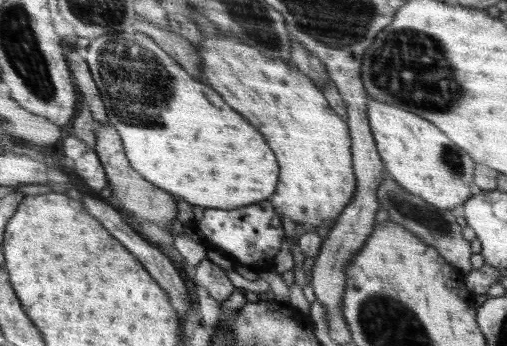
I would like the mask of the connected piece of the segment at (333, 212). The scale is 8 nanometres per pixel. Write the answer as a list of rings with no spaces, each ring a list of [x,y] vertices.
[[[219,36],[202,42],[197,48],[203,64],[201,78],[263,134],[277,156],[281,174],[277,190],[269,198],[274,212],[292,220],[300,235],[321,224],[334,224],[356,191],[348,124],[296,67],[261,56],[237,38]]]

